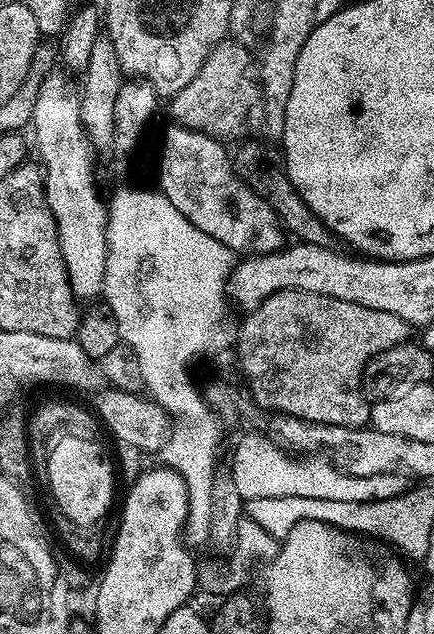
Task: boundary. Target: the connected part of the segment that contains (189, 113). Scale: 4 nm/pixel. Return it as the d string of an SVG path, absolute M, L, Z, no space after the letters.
M224 37L210 53L207 60L201 65L201 69L193 81L189 81L176 95L170 96L171 115L176 124L181 127L188 127L194 131L200 131L211 135L220 141L226 140L226 135L231 135L247 119L247 106L251 103L251 79L247 76L247 70L253 67L251 54L236 43L230 37Z

